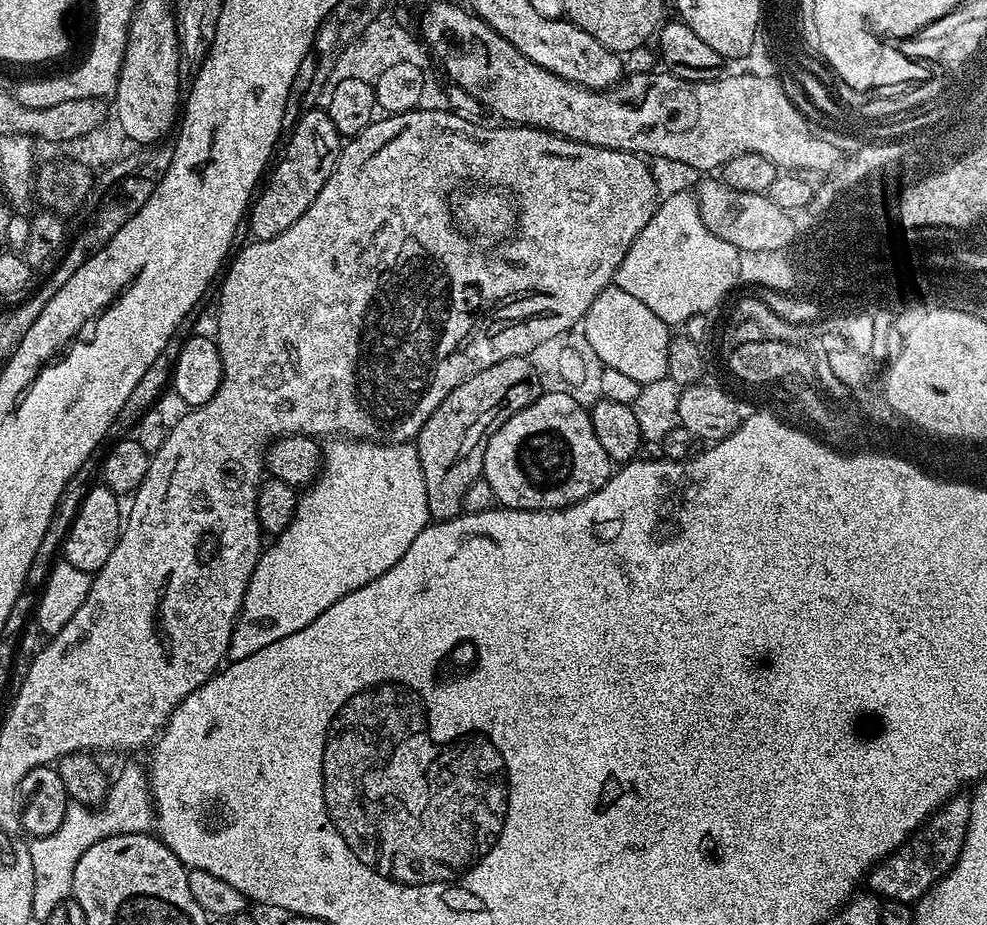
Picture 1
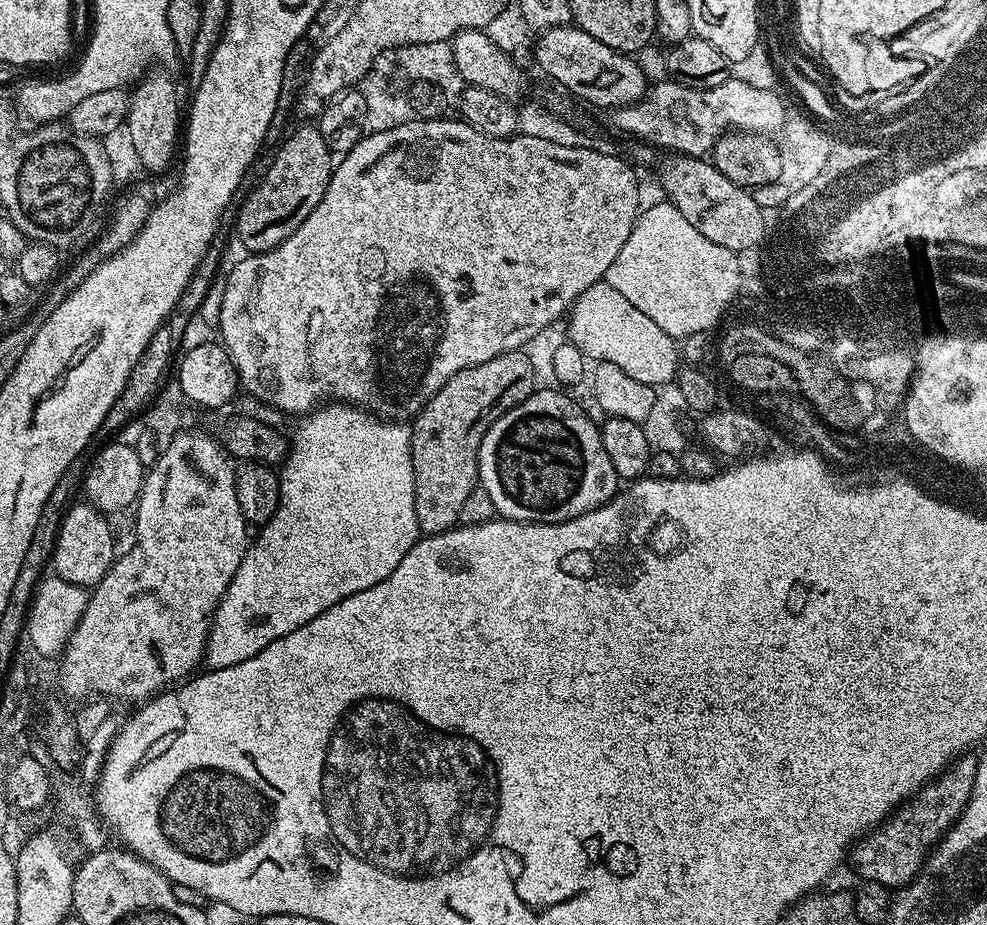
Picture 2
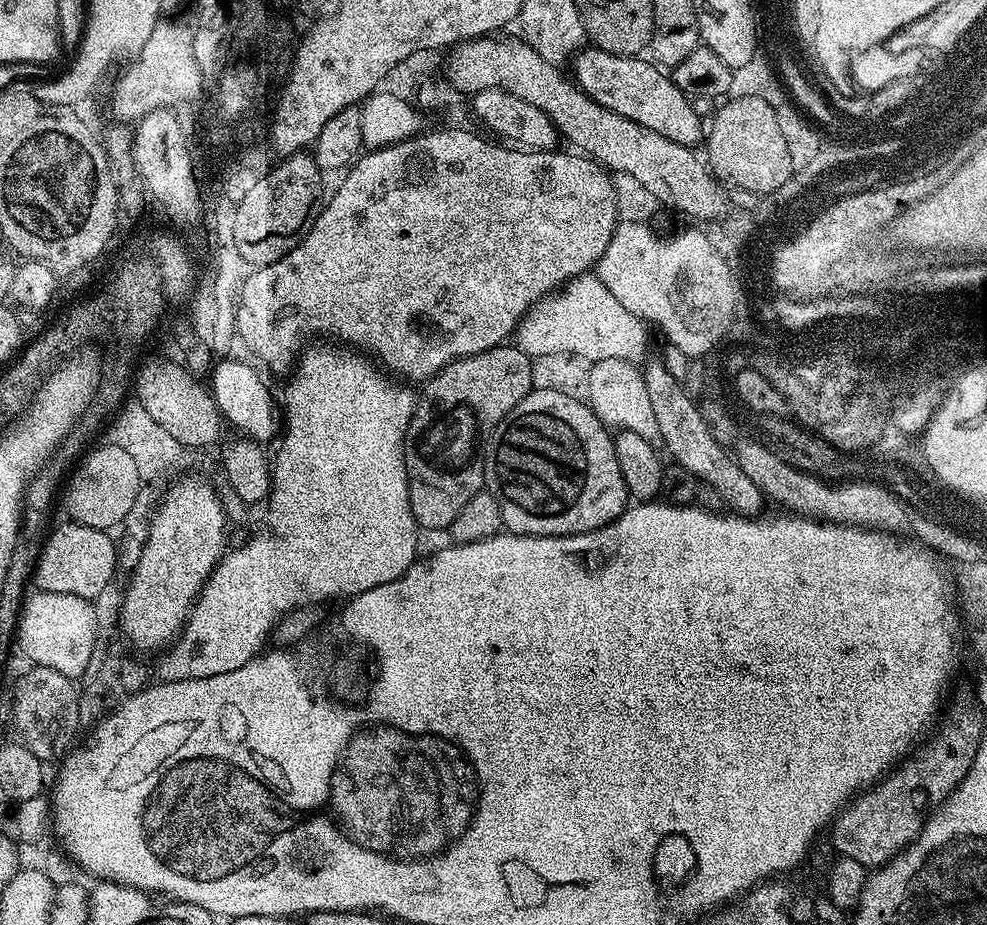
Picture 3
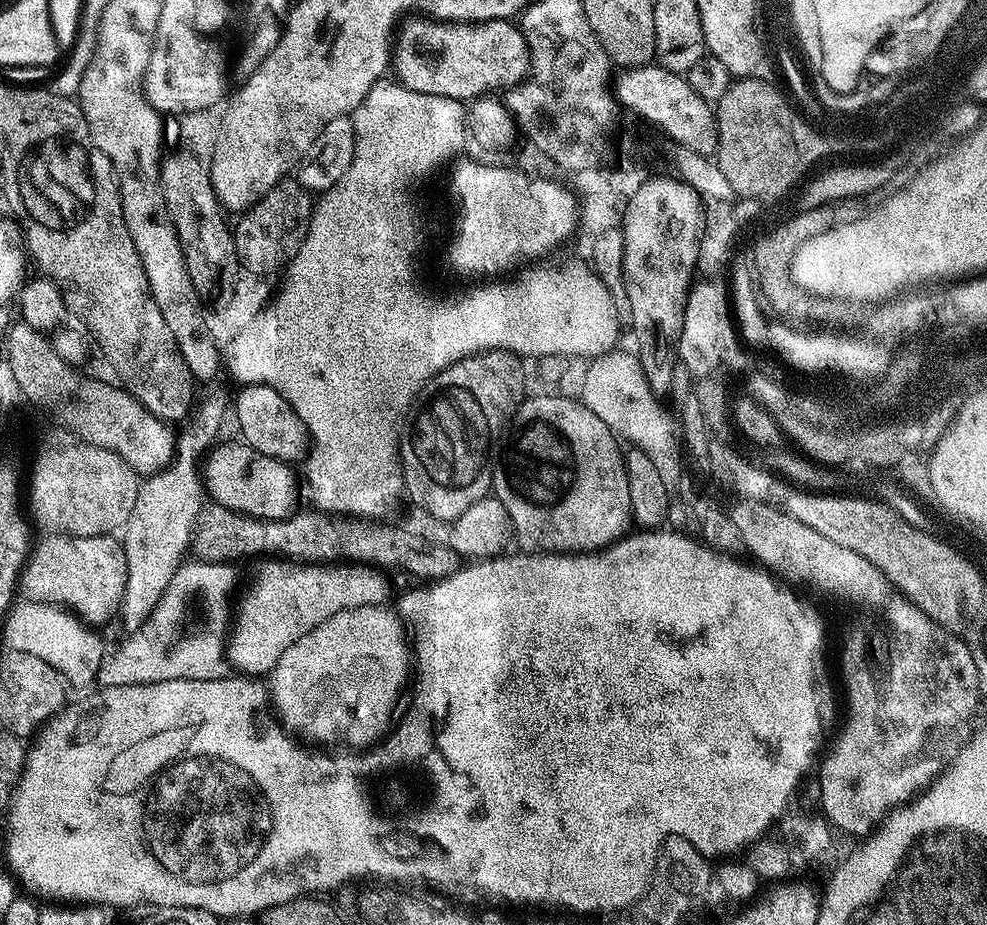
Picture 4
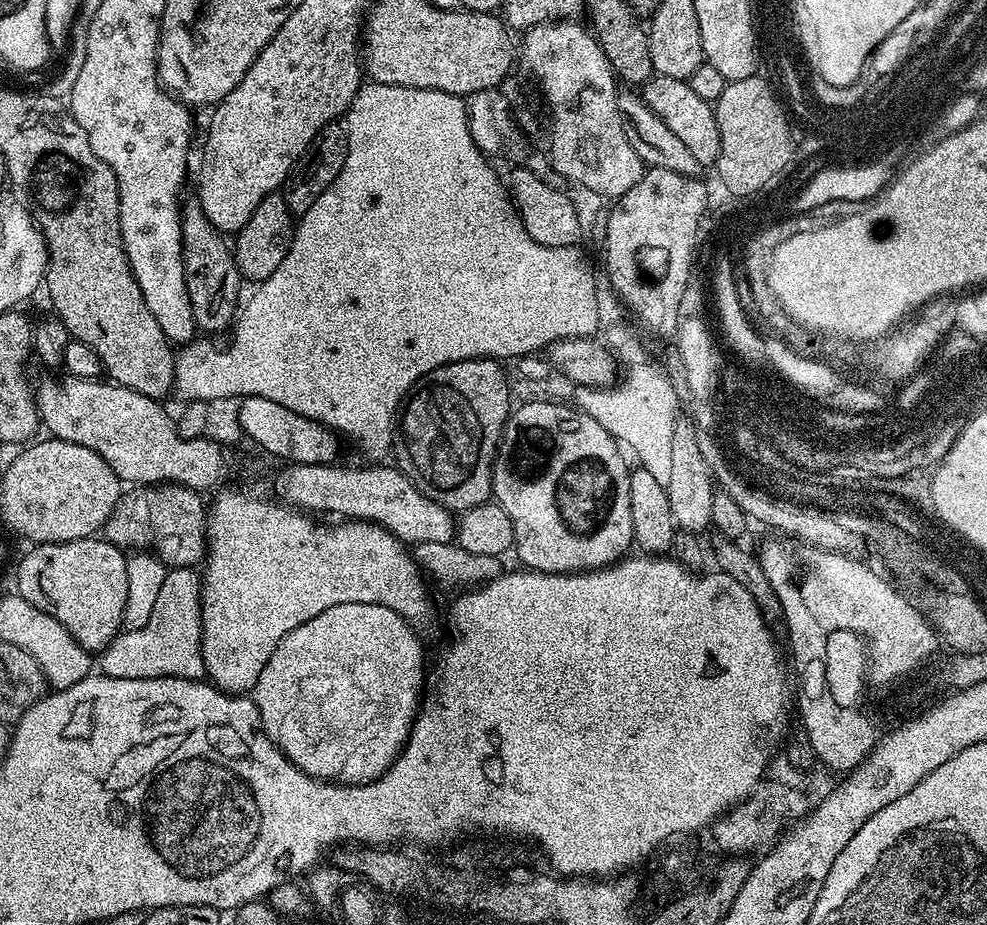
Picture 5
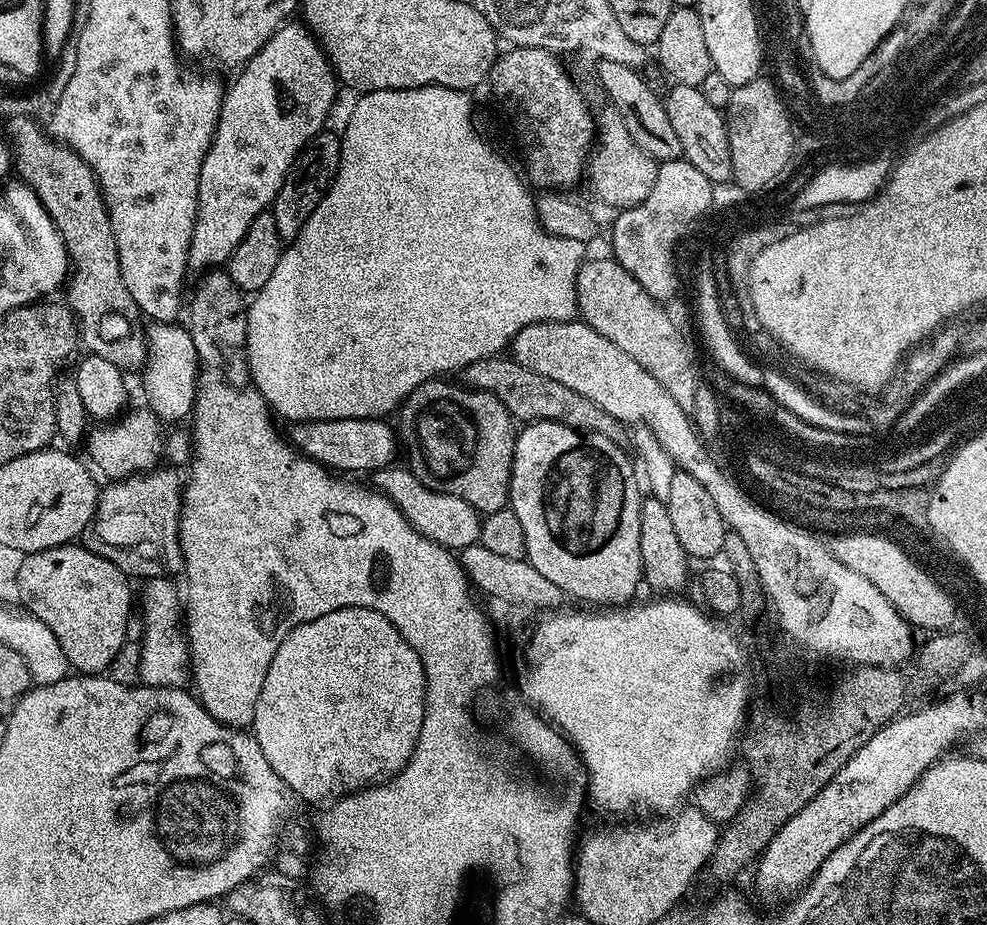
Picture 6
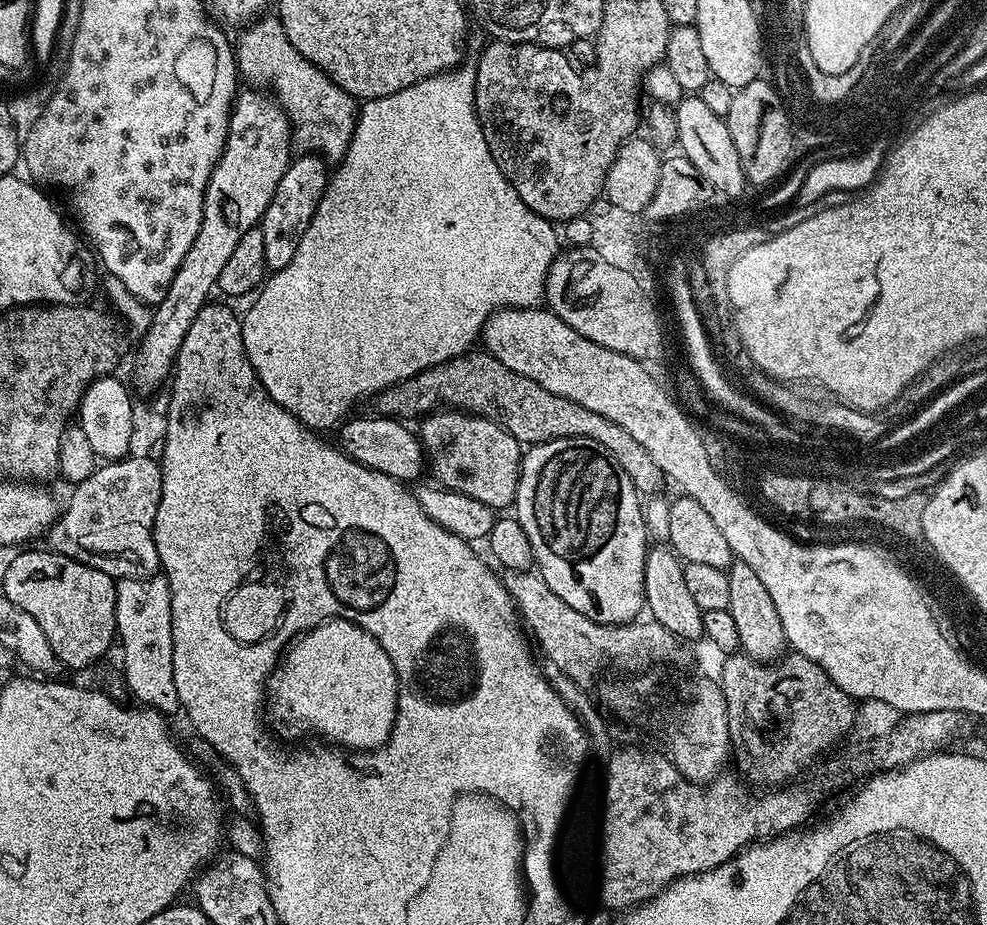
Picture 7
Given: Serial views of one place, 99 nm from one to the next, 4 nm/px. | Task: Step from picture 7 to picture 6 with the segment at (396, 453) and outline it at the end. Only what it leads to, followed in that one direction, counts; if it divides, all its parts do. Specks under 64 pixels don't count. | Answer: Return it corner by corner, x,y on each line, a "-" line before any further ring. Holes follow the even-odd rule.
342,418
341,420
305,420
291,425
292,447
299,448
305,456
314,462
323,464
329,470
340,474
371,474
379,468
389,467
398,456
398,436
384,418
367,420
366,418

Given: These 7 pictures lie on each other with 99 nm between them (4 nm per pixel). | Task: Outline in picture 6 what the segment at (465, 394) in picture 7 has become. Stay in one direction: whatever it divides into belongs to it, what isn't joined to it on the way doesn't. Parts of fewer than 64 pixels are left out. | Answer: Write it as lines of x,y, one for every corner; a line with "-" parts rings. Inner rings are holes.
503,355
482,358
469,368
463,369
463,383
477,392
489,392
496,396
502,406
506,406
509,416
516,422
531,422
534,420
549,420
562,426
570,426
579,432
602,434
602,438
623,441
625,425
616,420
602,406
590,402
578,390
570,390
570,386
562,386
562,382
554,382
554,378
542,378
542,374
534,374
534,370
526,370
516,360

